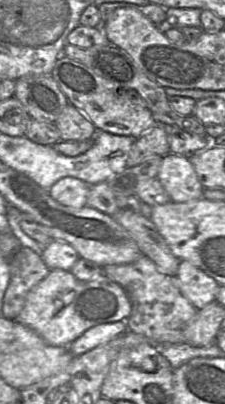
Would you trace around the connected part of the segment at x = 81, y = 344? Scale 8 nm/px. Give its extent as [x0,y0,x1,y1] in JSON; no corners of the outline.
[68,318,128,356]

